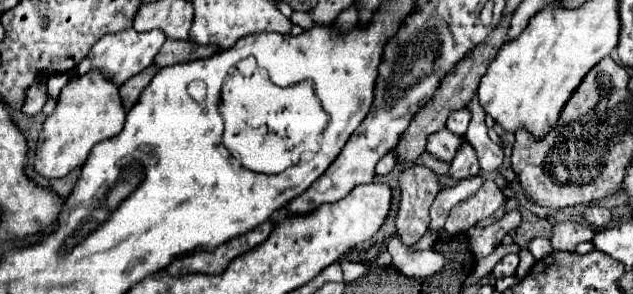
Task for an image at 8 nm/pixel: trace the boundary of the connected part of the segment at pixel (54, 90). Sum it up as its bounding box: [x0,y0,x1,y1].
[46,73,68,101]

